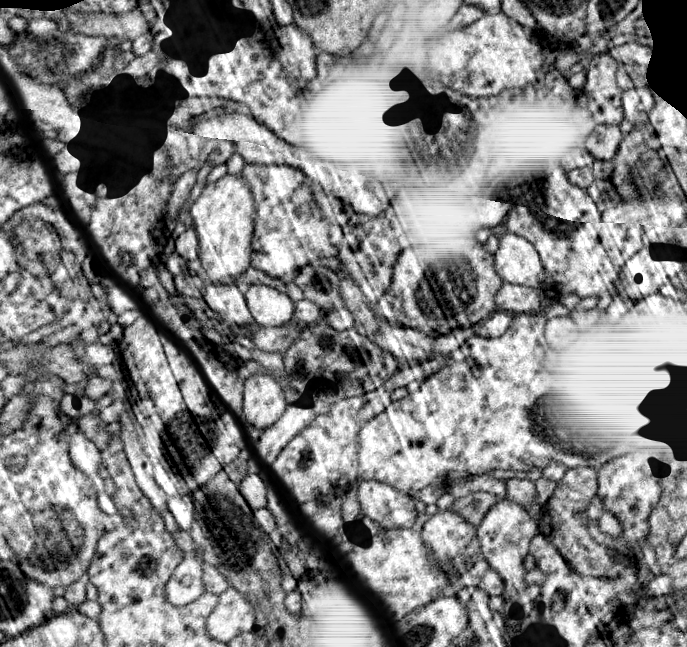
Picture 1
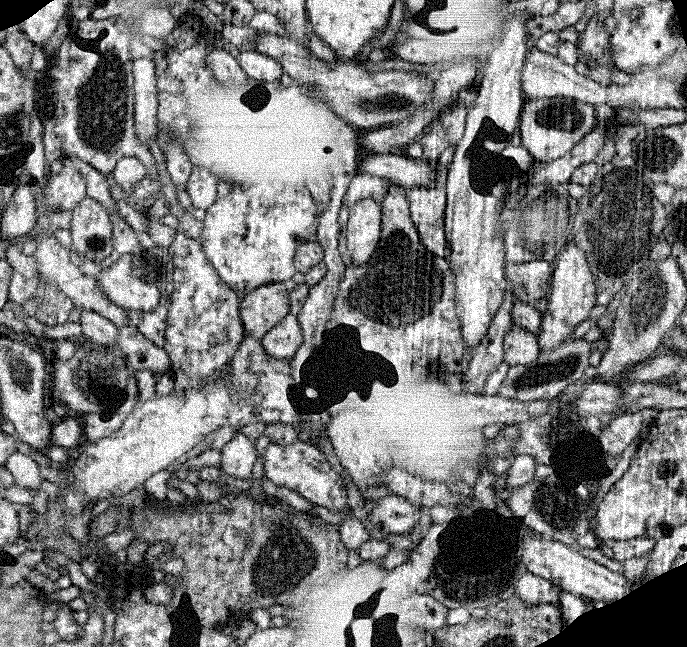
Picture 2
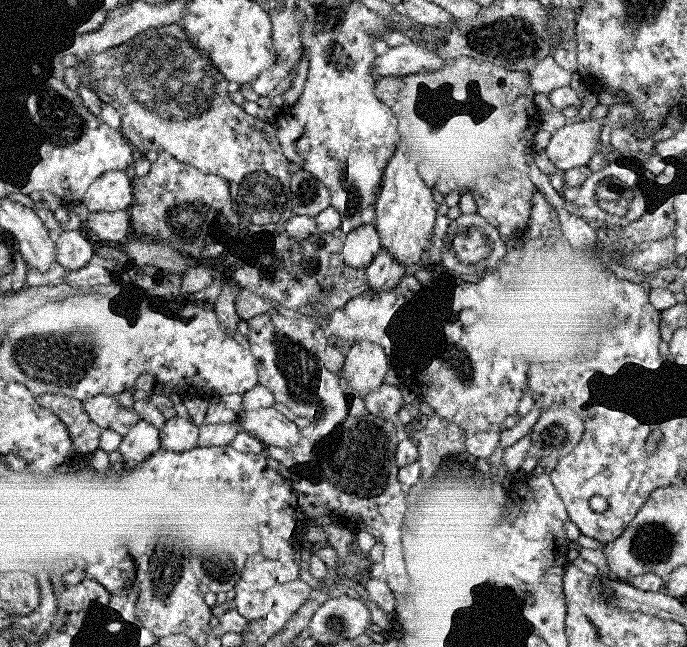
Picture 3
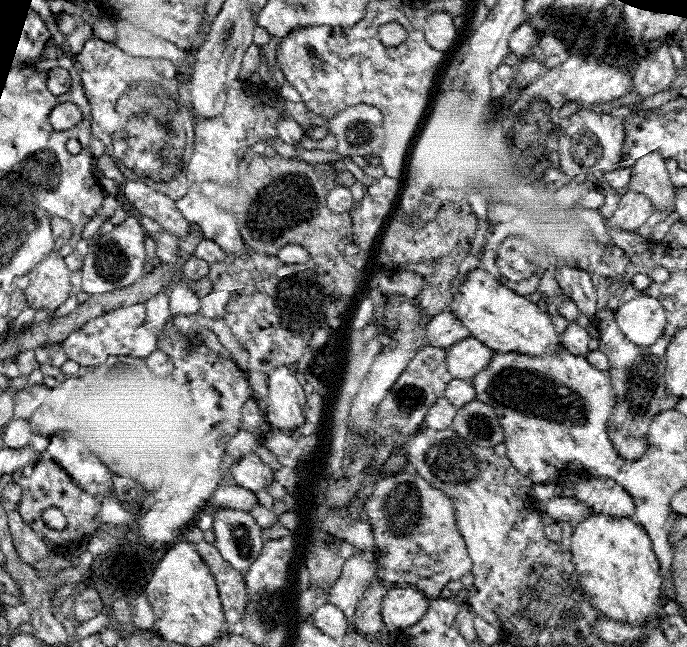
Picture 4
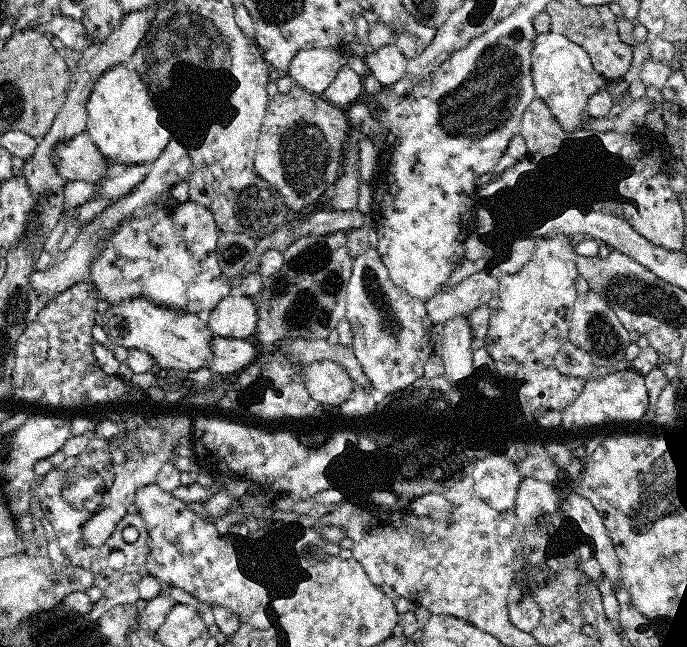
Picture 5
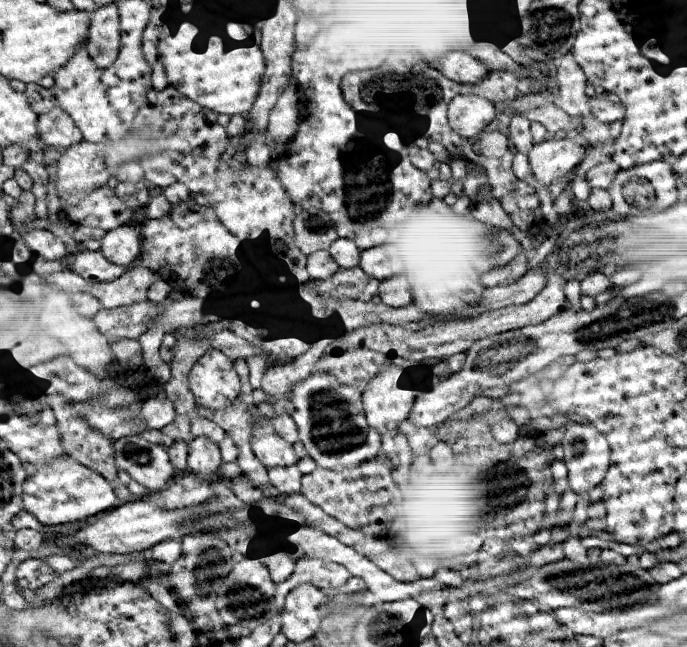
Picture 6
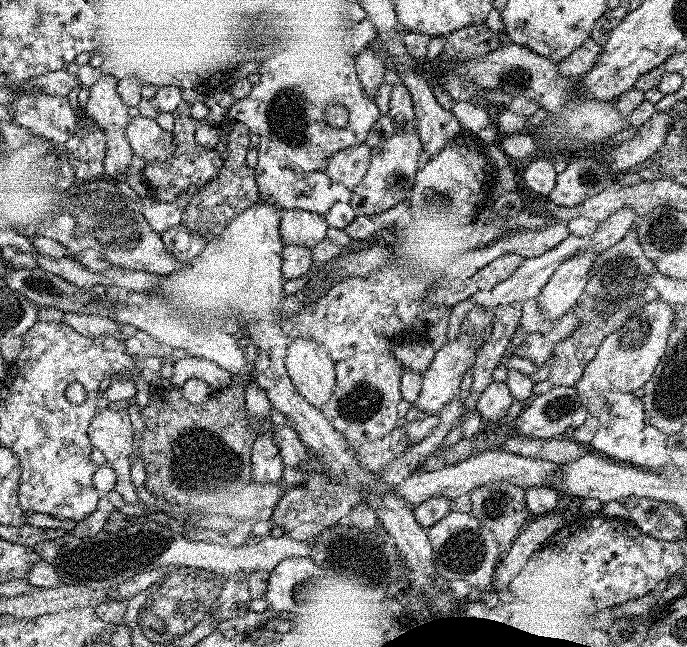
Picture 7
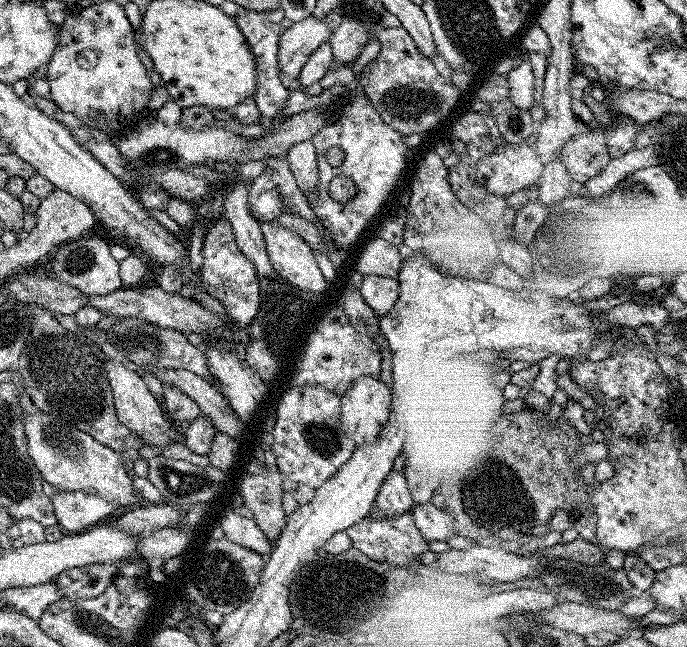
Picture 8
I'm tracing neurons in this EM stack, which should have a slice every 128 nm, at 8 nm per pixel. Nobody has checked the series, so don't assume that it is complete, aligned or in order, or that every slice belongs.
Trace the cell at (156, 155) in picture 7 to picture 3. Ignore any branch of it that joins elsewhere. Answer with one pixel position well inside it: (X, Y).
(569, 147)

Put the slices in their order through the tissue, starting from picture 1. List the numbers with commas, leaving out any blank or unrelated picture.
1, 5, 3, 4, 6, 7, 8, 2

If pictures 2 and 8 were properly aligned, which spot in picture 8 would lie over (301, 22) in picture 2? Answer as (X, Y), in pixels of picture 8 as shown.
(251, 48)

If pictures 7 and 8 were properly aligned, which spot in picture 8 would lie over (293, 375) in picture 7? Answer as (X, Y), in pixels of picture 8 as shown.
(385, 401)

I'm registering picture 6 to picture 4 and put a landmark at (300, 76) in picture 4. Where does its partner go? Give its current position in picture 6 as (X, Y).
(616, 511)

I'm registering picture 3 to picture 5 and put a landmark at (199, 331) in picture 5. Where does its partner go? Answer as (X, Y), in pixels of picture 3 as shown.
(384, 219)

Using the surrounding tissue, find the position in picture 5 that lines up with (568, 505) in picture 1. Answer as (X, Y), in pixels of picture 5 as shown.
(550, 139)

